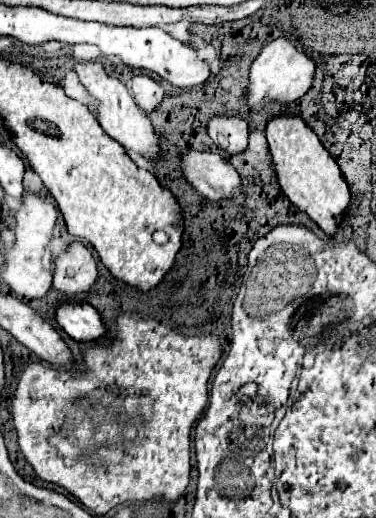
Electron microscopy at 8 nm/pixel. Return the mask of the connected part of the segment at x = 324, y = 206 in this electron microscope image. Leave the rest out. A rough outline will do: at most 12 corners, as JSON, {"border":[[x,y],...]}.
{"border":[[300,117],[266,139],[284,195],[328,237],[350,205],[330,153]]}

